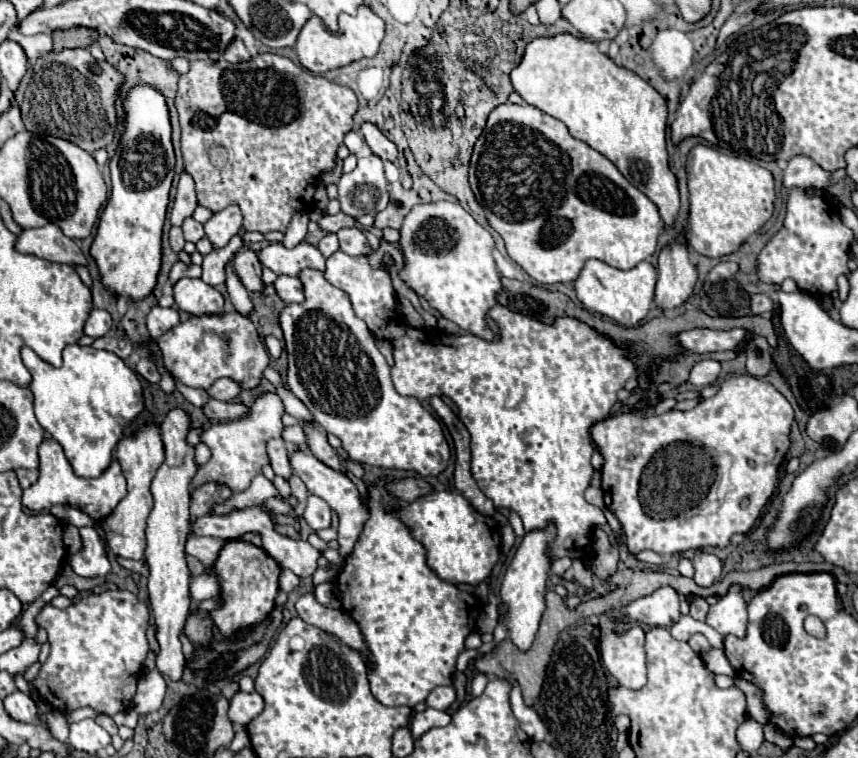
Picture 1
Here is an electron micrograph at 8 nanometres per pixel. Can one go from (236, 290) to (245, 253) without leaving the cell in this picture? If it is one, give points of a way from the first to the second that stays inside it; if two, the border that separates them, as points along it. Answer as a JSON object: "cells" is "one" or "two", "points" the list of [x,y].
{"cells":"two","points":[[231,263],[233,265],[233,268],[236,270],[238,277],[240,277],[242,283],[246,286],[246,289],[248,289],[249,292]]}

